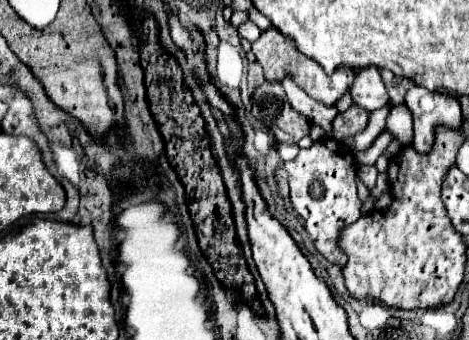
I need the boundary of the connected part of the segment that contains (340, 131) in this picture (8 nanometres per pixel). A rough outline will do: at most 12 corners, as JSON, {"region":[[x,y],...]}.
{"region":[[358,105],[338,113],[334,139],[346,141],[368,125],[370,113]]}

